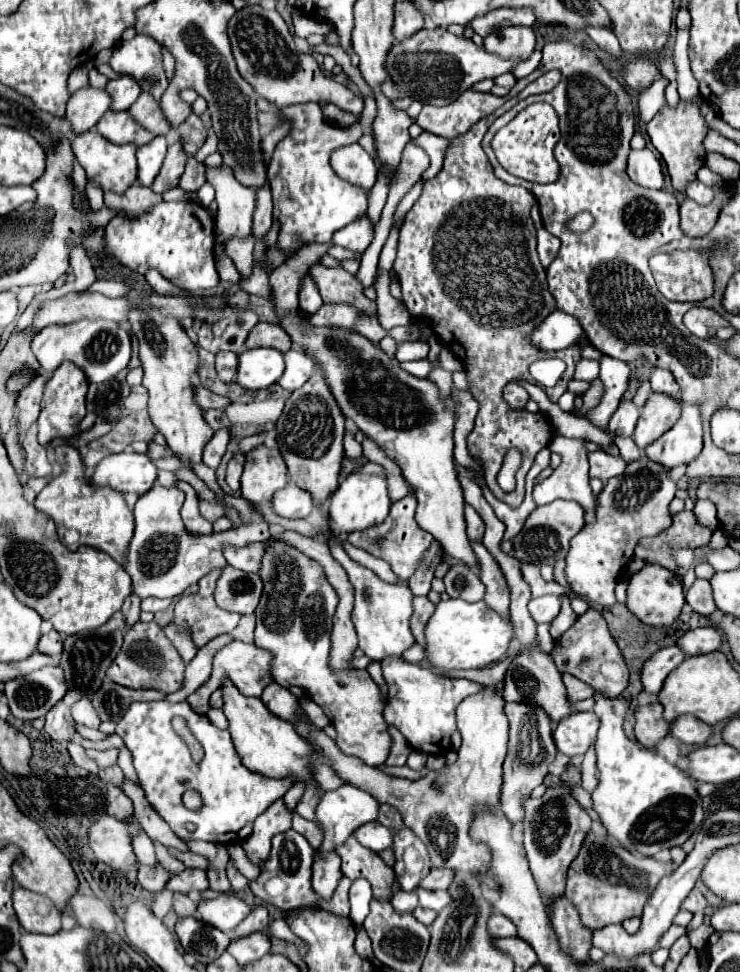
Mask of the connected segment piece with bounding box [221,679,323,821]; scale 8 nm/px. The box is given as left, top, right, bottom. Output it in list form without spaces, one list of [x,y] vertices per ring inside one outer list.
[[[223,679],[221,683],[221,691],[223,691],[223,713],[229,719],[229,733],[233,737],[233,743],[237,747],[237,753],[241,755],[245,767],[249,767],[251,771],[257,771],[261,775],[267,777],[287,777],[287,775],[295,775],[297,781],[307,781],[307,789],[297,805],[297,813],[309,821],[317,821],[315,819],[315,807],[321,799],[321,787],[317,785],[317,781],[311,777],[311,767],[309,767],[309,759],[313,757],[313,751],[309,747],[309,743],[297,735],[297,731],[277,719],[259,697],[245,697],[237,691],[237,687],[229,681]]]

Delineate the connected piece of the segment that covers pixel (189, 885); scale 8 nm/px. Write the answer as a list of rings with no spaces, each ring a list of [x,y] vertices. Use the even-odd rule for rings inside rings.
[[[185,869],[177,875],[173,875],[167,883],[167,889],[179,891],[179,893],[189,893],[193,889],[205,891],[207,887],[209,887],[209,881],[207,881],[207,875],[203,869]]]

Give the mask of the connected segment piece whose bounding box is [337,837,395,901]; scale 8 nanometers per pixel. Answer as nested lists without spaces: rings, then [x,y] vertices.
[[[349,837],[345,845],[337,847],[337,853],[343,861],[341,871],[349,879],[365,877],[373,887],[373,897],[381,901],[391,901],[395,893],[395,873],[391,867],[387,867],[377,853],[369,851],[367,847],[361,847],[357,839]]]

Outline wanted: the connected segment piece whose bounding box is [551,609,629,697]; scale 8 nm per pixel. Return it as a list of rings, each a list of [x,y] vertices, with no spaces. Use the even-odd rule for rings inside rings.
[[[587,609],[581,617],[577,617],[575,625],[569,631],[565,631],[555,643],[551,657],[561,673],[571,673],[577,679],[589,683],[593,689],[603,689],[609,697],[621,695],[621,691],[627,687],[627,665],[615,639],[611,639],[603,615],[597,609]]]

